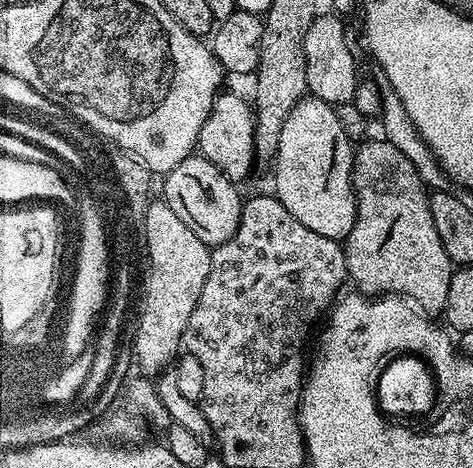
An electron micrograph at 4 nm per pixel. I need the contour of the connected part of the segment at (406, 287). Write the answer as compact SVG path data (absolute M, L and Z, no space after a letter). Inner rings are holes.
M365 139L354 152L352 189L356 192L356 221L342 244L351 283L356 283L353 285L364 294L399 294L418 302L429 314L443 313L454 265L446 254L446 246L442 246L438 226L434 226L428 201L430 192L414 170L414 162L389 140Z

